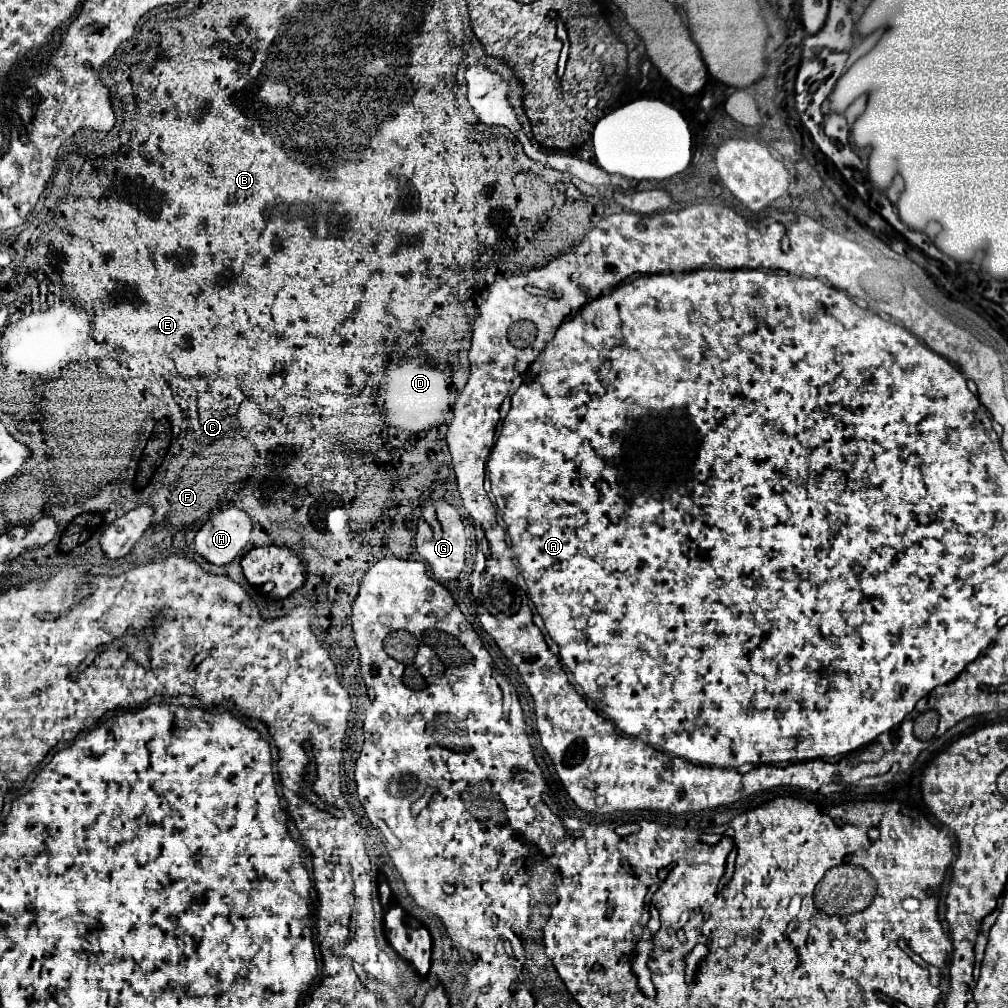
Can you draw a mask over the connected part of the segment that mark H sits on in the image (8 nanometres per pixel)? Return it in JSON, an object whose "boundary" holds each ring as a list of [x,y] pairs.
{"boundary":[[[238,507],[214,509],[194,537],[194,551],[212,565],[228,565],[242,549],[246,549],[250,535],[252,521],[248,513]]]}

